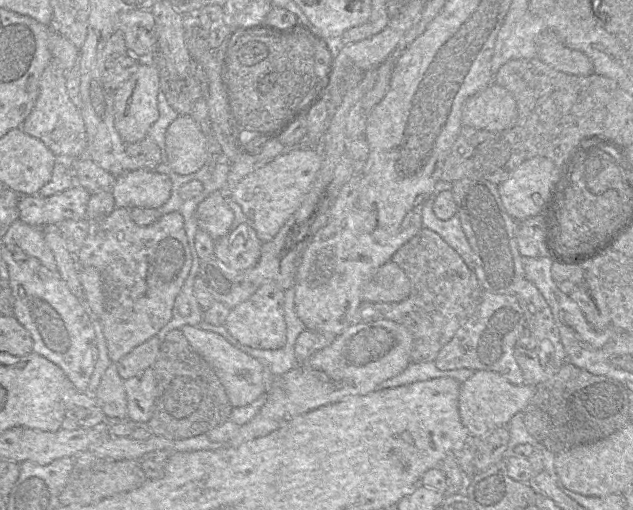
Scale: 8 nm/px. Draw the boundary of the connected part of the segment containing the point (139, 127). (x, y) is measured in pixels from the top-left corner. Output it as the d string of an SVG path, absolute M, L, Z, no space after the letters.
M140 61L136 71L114 92L115 128L124 141L135 143L147 137L149 128L159 117L159 91L160 75L158 68L150 61Z

